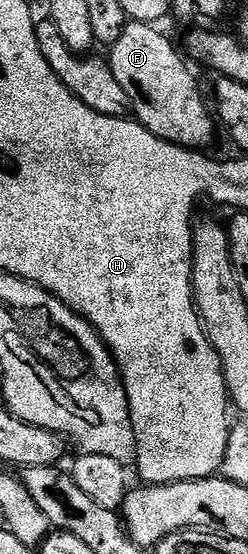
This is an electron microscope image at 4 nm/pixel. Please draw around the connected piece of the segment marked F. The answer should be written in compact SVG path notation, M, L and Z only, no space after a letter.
M130 20L123 28L123 36L108 47L109 67L111 72L115 72L115 80L119 80L123 92L127 92L132 117L147 128L147 132L182 146L186 152L204 151L204 146L213 142L214 119L211 114L209 119L205 111L196 76L189 71L180 52L169 43L168 36L160 34L157 29L156 25L148 22Z

